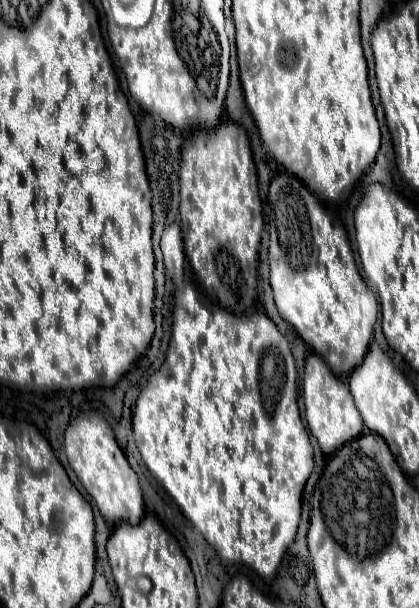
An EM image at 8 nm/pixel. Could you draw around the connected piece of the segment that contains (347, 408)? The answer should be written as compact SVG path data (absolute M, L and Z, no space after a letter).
M311 354L305 364L305 376L303 376L303 400L305 400L305 418L309 424L311 434L317 438L321 450L325 456L331 456L335 450L339 450L345 442L361 436L363 432L363 420L355 408L355 402L351 398L351 392L345 382L341 382L323 362L321 356Z

